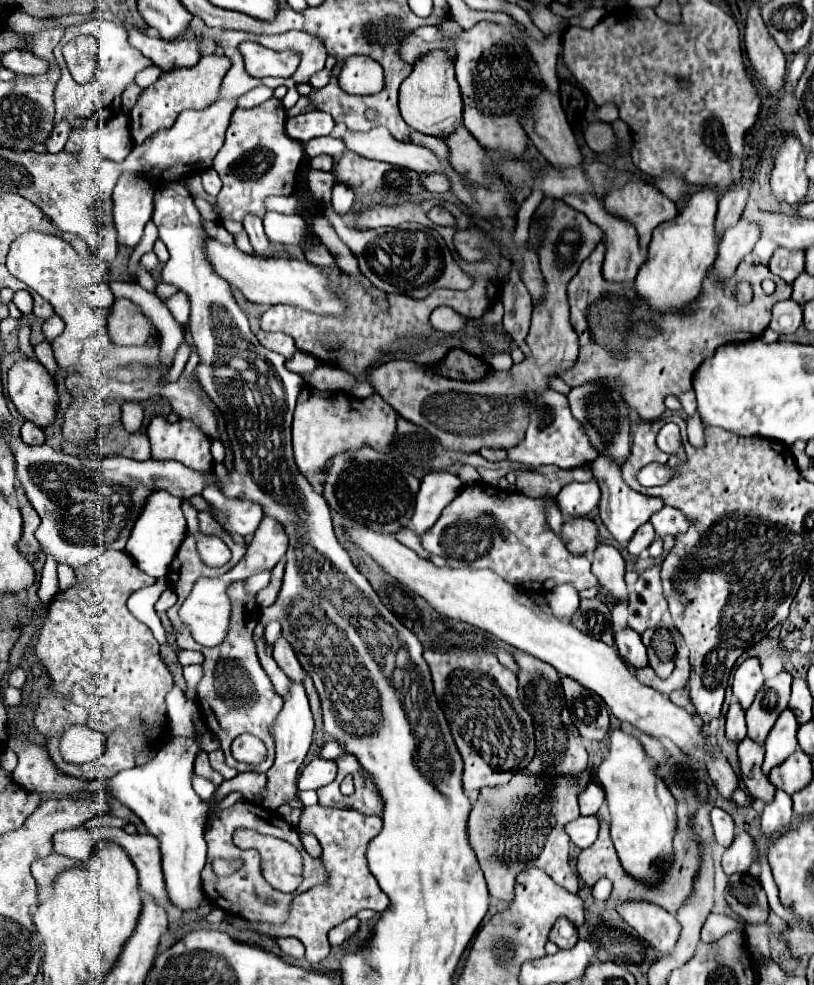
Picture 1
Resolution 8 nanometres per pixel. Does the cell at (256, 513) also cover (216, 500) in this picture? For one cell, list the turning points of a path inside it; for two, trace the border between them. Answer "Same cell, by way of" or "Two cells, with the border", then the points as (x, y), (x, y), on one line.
Same cell, by way of (251, 516)

